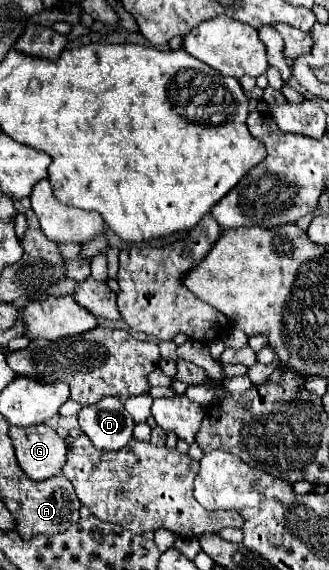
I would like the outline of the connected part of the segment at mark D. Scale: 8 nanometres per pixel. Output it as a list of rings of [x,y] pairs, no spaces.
[[[102,398],[98,404],[82,408],[78,422],[96,450],[120,450],[132,440],[134,420],[116,398]]]

